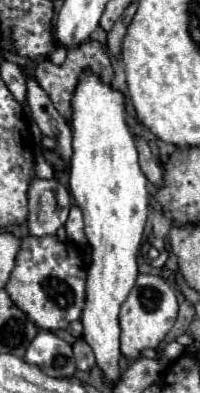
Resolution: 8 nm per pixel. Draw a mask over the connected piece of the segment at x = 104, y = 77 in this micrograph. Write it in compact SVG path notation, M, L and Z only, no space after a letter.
M88 40L80 46L74 46L68 50L68 56L66 56L66 62L62 66L54 66L50 60L42 60L40 64L36 64L34 68L34 76L36 76L36 82L40 84L40 88L48 94L48 98L52 100L54 108L60 112L60 116L66 118L66 122L70 124L70 118L72 118L72 96L74 96L74 90L76 90L76 84L80 82L80 76L84 72L92 72L96 74L104 84L110 84L112 78L114 78L114 70L112 70L112 62L110 62L110 56L106 54L106 50L102 48L100 42L94 42L94 40Z

